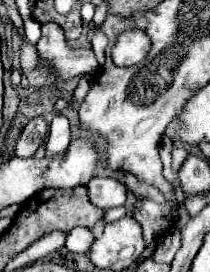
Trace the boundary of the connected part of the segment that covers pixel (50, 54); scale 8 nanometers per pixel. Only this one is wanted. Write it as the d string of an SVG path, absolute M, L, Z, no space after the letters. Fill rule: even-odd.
M45 23L43 35L35 45L43 61L47 61L61 77L71 79L75 75L93 73L99 63L91 49L71 49L65 41L63 29L57 23Z

